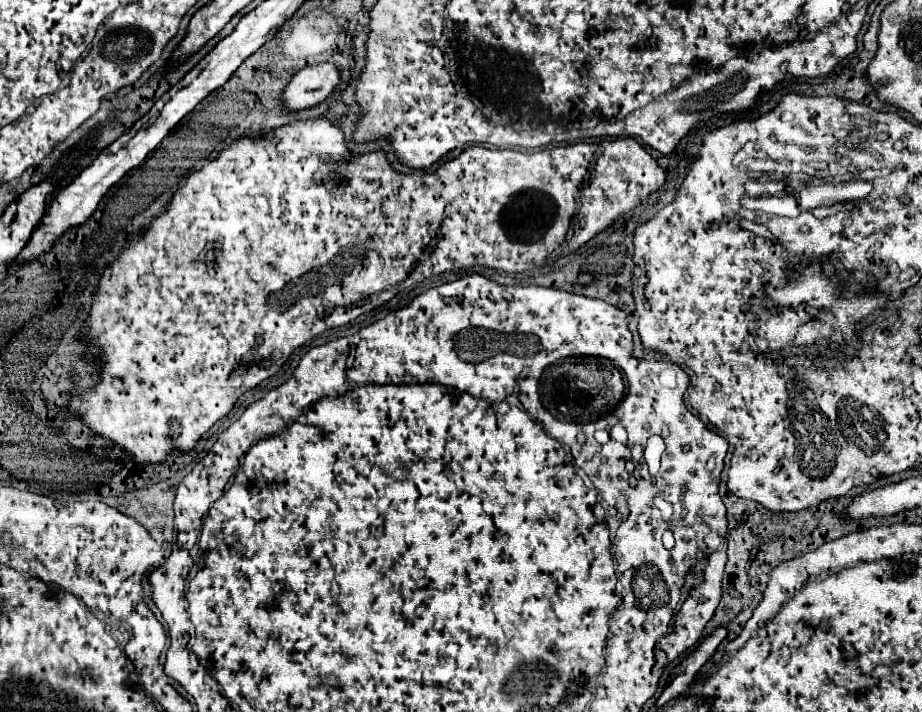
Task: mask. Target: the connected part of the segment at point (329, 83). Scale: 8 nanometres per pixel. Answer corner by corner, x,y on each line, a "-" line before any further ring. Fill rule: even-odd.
333,63
307,65
293,75
283,91
281,101
289,109
305,109
325,101
341,83
341,69

